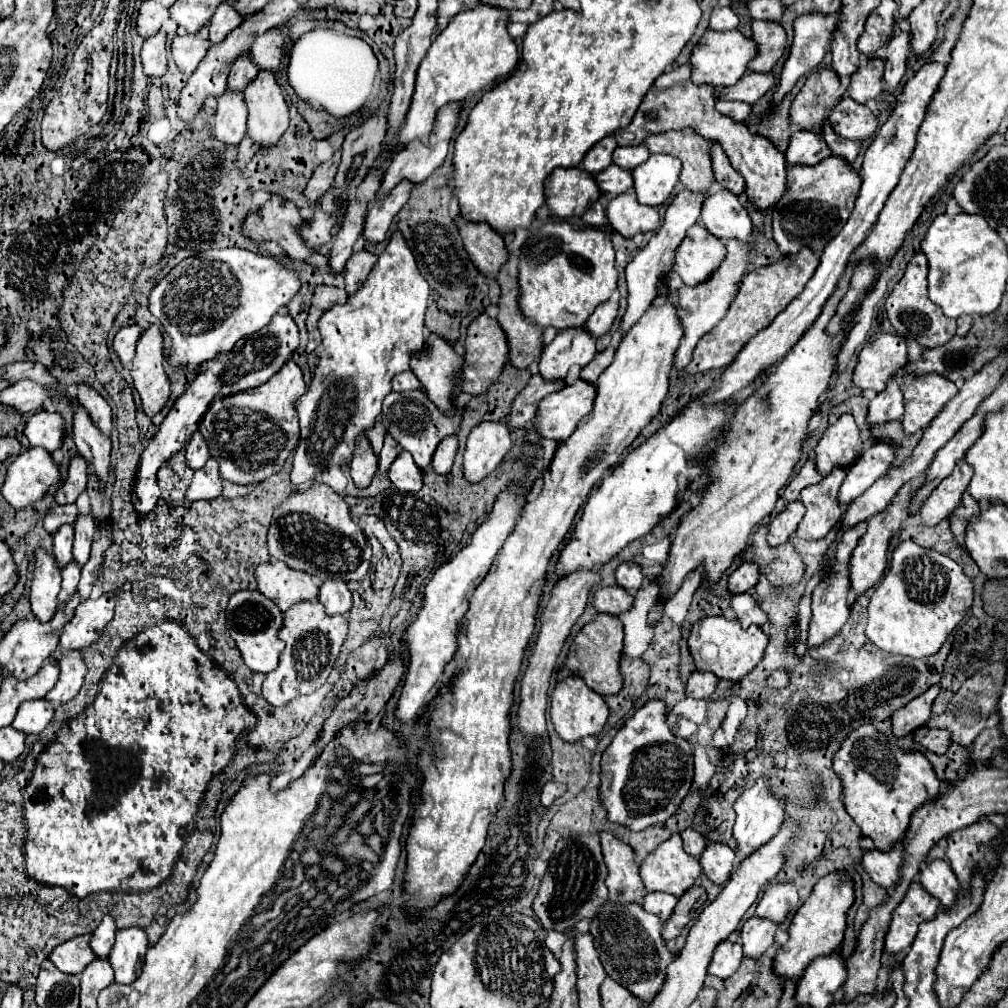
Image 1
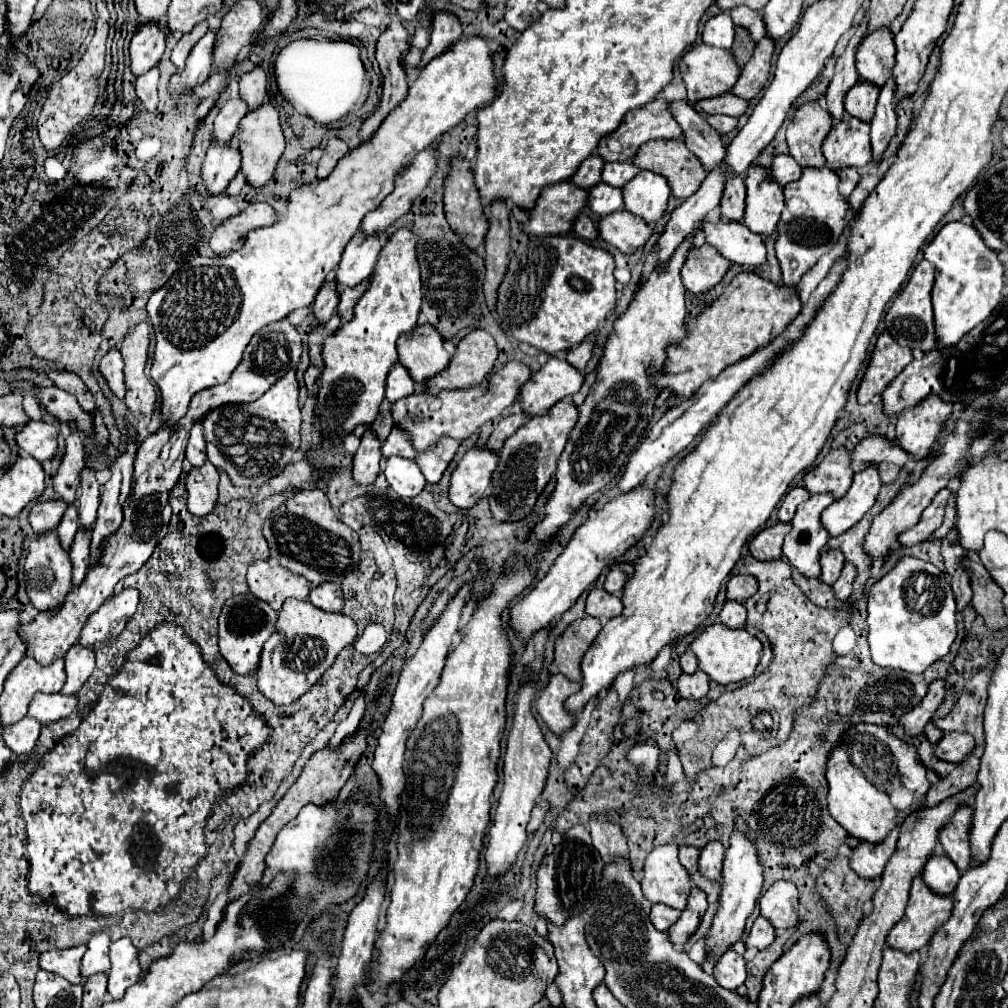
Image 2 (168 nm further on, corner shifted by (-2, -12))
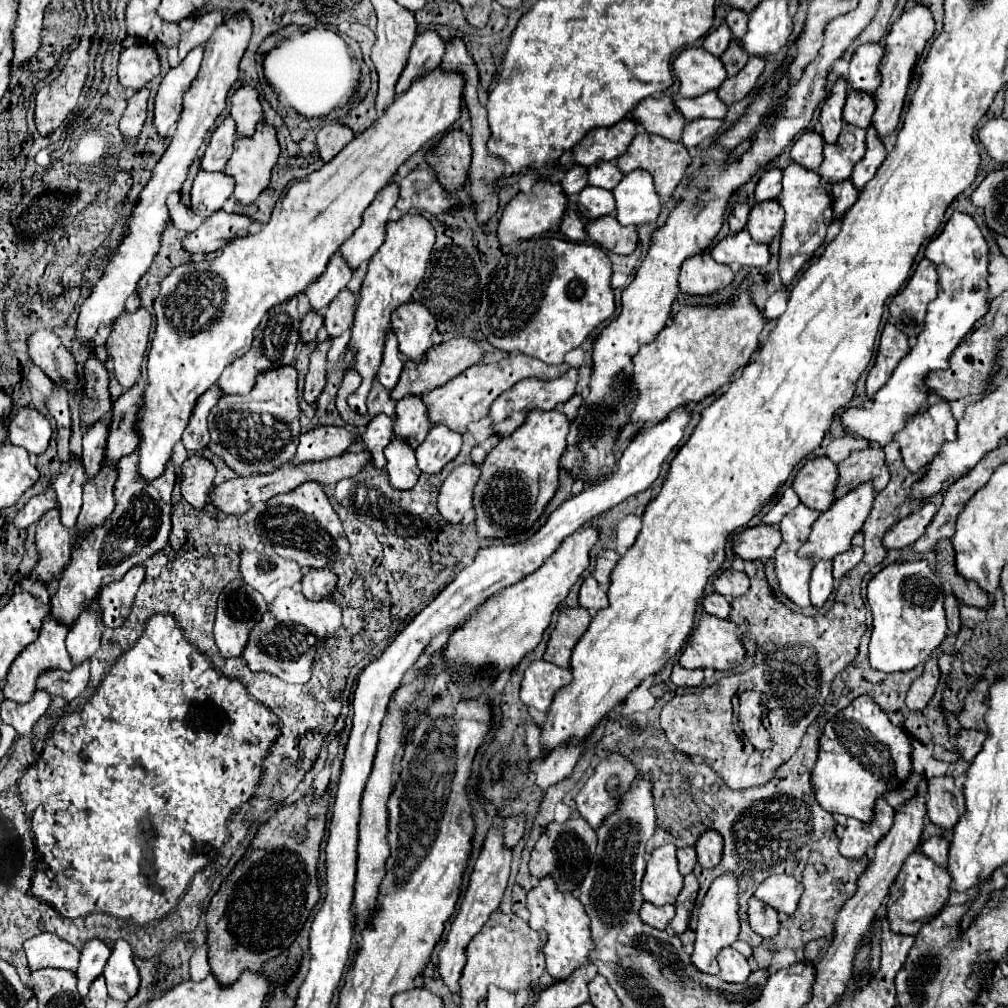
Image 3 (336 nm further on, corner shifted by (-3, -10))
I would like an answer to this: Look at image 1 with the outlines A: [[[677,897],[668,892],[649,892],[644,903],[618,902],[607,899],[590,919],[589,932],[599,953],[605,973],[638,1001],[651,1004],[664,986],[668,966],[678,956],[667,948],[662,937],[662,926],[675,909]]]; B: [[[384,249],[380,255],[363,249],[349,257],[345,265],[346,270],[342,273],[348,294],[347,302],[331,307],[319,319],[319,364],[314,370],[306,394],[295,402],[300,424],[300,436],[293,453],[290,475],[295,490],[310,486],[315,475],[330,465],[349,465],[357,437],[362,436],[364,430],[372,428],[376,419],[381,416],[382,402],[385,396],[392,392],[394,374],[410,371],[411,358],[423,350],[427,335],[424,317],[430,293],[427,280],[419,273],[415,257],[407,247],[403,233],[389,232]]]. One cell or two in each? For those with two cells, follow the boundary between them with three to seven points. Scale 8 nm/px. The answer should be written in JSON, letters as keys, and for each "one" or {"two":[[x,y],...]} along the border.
{"A":{"two":[[642,903],[642,907],[646,911],[657,915],[663,921]]},"B":{"two":[[378,255],[361,285],[348,296]]}}

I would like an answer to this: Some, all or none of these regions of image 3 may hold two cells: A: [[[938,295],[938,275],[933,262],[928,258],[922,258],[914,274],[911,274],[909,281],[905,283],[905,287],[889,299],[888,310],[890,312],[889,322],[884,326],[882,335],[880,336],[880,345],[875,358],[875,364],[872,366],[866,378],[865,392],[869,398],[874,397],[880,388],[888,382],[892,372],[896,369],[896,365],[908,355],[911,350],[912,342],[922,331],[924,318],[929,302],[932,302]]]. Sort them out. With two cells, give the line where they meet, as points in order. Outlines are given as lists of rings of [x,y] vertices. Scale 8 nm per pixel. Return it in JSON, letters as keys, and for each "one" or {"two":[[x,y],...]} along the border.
{"A":{"two":[[889,321],[905,335],[910,343]]}}

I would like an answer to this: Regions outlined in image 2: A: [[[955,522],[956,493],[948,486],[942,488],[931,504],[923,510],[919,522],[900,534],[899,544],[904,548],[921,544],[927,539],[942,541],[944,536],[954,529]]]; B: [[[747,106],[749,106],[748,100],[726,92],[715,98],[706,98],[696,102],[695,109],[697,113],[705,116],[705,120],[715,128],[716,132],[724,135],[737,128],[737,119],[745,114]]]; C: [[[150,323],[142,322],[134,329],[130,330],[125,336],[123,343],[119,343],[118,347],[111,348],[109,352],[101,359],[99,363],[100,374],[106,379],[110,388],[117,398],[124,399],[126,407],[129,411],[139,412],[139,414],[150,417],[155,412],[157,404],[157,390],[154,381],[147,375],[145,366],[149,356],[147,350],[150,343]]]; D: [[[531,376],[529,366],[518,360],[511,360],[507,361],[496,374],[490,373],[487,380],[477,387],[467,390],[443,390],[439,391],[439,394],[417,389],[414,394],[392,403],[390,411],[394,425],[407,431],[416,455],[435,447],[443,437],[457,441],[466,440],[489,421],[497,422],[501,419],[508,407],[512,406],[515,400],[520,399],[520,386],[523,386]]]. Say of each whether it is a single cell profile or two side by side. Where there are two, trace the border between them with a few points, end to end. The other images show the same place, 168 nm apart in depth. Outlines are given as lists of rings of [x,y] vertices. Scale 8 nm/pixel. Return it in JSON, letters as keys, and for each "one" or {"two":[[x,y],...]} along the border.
{"A":{"two":[[954,491],[947,501],[942,522],[930,538]]},"B":{"two":[[705,116],[707,114],[725,114],[737,118]]},"C":{"two":[[118,346],[123,363],[124,398]]},"D":"one"}

